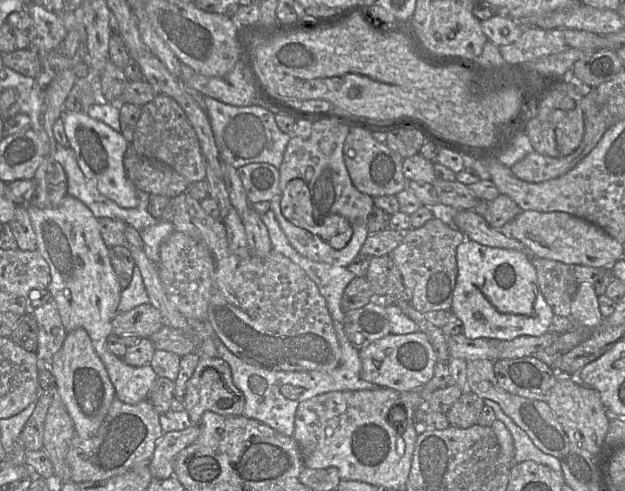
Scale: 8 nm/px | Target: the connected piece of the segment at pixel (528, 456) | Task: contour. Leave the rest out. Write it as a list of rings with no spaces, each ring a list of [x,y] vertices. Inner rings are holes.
[[[483,399],[486,406],[494,410],[496,418],[504,423],[510,431],[514,442],[514,463],[532,460],[536,463],[546,465],[557,472],[562,472],[560,461],[549,454],[542,452],[537,448],[527,433],[516,425],[501,409],[500,405],[493,400]]]

